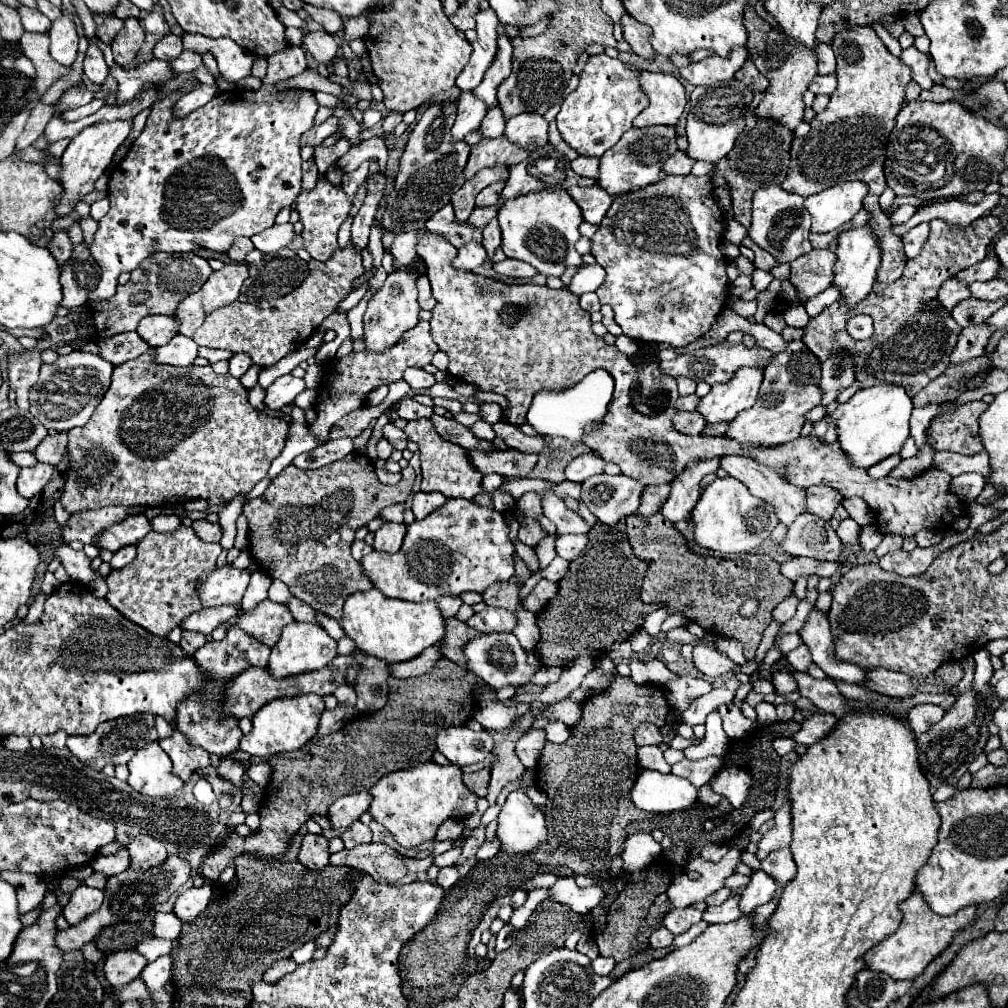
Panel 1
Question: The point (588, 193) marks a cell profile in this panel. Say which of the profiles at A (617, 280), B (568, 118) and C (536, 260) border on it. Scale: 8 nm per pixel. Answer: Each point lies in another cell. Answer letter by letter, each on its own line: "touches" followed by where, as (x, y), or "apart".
A: touches (607, 210)
B: apart
C: touches (576, 204)

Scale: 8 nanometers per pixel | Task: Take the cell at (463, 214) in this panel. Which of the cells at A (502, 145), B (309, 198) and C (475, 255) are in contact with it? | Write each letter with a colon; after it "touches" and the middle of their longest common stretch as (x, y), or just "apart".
A: touches (488, 167)
B: apart
C: apart

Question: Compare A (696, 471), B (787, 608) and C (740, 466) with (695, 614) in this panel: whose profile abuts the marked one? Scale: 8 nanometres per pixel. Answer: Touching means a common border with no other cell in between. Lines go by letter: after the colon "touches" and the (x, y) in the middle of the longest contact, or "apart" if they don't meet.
A: touches (666, 518)
B: touches (777, 604)
C: apart

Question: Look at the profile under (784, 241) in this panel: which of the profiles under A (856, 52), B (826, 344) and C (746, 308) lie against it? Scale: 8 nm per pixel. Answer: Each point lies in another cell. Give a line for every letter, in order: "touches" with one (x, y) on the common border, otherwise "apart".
A: touches (792, 192)
B: apart
C: apart

